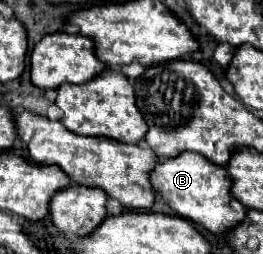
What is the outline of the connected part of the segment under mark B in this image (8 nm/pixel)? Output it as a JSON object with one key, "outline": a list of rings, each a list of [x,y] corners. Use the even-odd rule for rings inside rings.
{"outline":[[[185,153],[177,159],[161,159],[151,175],[151,183],[179,217],[195,221],[215,235],[233,231],[239,223],[243,223],[247,215],[247,207],[241,205],[231,193],[233,181],[229,179],[227,169],[209,163],[209,159],[205,159],[203,155]]]}

